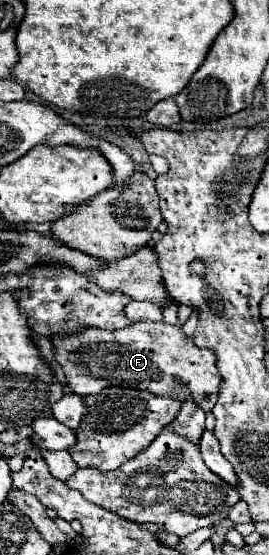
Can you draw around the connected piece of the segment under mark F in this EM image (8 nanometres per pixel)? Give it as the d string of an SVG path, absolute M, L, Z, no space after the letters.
M136 321L134 325L118 331L88 327L78 335L52 335L50 341L54 345L54 357L66 375L66 385L78 395L100 393L104 387L118 385L118 387L134 387L150 393L176 395L182 401L186 397L192 397L198 403L198 407L202 407L204 411L210 411L216 403L218 385L220 385L220 375L216 371L216 355L214 351L198 349L178 325L168 325L164 321Z

